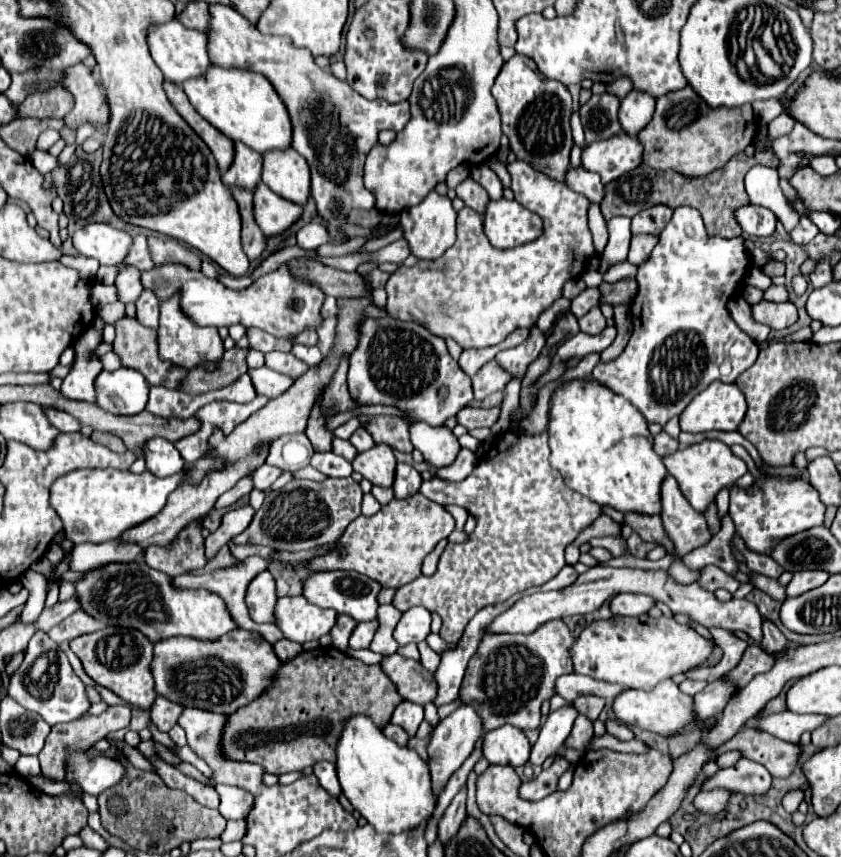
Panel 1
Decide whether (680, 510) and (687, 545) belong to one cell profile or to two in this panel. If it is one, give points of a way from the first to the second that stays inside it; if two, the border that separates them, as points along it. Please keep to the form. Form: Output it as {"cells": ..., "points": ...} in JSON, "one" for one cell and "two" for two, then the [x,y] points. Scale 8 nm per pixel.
{"cells":"one","points":[[687,528]]}

